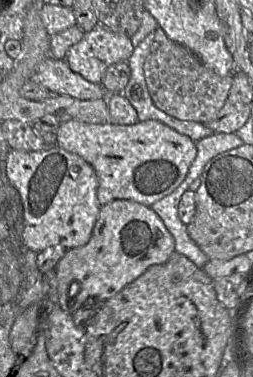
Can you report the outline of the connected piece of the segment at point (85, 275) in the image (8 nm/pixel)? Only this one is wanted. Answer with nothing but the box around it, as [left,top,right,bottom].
[53,199,173,314]

